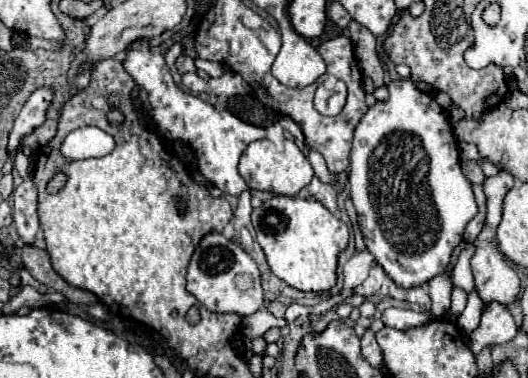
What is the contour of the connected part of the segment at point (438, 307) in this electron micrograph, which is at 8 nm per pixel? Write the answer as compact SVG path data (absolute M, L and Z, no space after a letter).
M444 271L440 273L438 277L434 277L430 283L430 299L432 299L432 319L444 319L448 309L450 309L450 293L452 293L452 279L450 279L450 273Z

